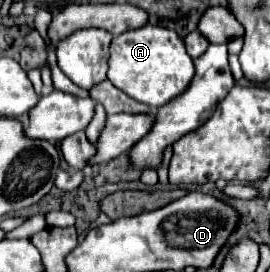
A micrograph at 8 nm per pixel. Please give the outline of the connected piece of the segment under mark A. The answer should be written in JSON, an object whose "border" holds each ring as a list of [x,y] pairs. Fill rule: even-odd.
{"border":[[[146,24],[138,30],[114,36],[108,58],[108,80],[134,100],[160,108],[174,96],[186,90],[194,76],[194,62],[184,48],[184,40],[162,26]]]}

